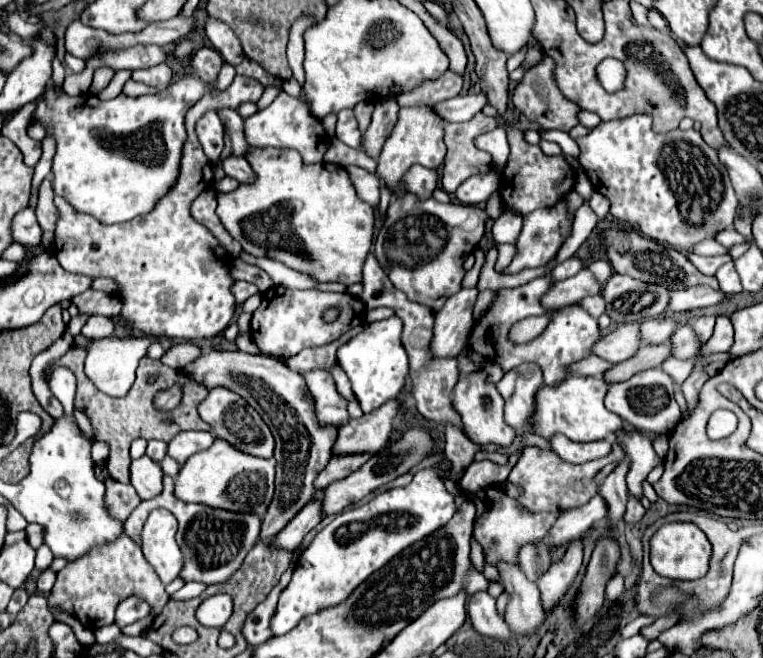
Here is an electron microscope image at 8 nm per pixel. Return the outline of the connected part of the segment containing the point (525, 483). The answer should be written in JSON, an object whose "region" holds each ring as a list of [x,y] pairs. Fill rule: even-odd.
{"region":[[[618,437],[612,439],[612,453],[608,457],[602,457],[598,461],[580,463],[580,465],[566,463],[554,451],[542,451],[538,447],[524,447],[522,459],[510,471],[508,481],[516,483],[516,485],[520,485],[524,489],[522,497],[518,499],[518,503],[524,505],[531,513],[546,511],[559,512],[560,509],[563,511],[567,510],[568,507],[584,505],[598,491],[598,487],[592,481],[592,477],[598,473],[598,469],[602,469],[606,463],[622,461],[624,455],[626,453],[622,451],[622,445],[618,443]]]}

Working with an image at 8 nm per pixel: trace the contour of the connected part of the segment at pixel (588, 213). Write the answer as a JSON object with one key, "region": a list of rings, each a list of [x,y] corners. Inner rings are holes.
{"region":[[[588,205],[578,207],[578,211],[574,213],[574,231],[566,239],[566,245],[560,249],[554,265],[558,265],[560,261],[566,261],[568,257],[572,257],[578,251],[578,247],[588,239],[588,235],[596,227],[596,223],[598,223],[598,217],[596,217],[596,213]]]}

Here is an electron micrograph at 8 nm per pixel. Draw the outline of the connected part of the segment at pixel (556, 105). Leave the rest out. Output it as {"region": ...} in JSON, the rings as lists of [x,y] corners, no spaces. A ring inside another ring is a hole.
{"region":[[[544,57],[544,61],[540,65],[526,71],[524,79],[516,85],[516,89],[512,93],[512,103],[520,113],[524,113],[528,117],[528,121],[536,123],[540,129],[560,129],[560,131],[568,133],[574,125],[578,125],[580,107],[576,103],[568,101],[566,97],[562,97],[562,93],[558,91],[558,87],[552,81],[552,67],[554,67],[552,59]]]}

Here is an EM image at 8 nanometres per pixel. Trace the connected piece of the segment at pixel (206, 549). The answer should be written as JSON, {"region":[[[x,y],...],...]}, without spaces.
{"region":[[[164,477],[162,495],[150,499],[150,501],[142,501],[134,509],[134,513],[126,519],[124,531],[138,543],[138,535],[142,531],[142,523],[146,521],[148,513],[156,507],[166,507],[178,519],[176,541],[184,553],[184,569],[182,569],[180,577],[184,581],[200,581],[206,585],[226,583],[226,579],[230,579],[230,575],[234,575],[234,571],[238,571],[238,567],[242,565],[242,559],[258,541],[260,517],[256,513],[232,513],[232,511],[222,511],[222,509],[214,509],[214,507],[206,507],[206,505],[186,505],[174,495],[172,489],[174,487],[170,485],[170,477]]]}

